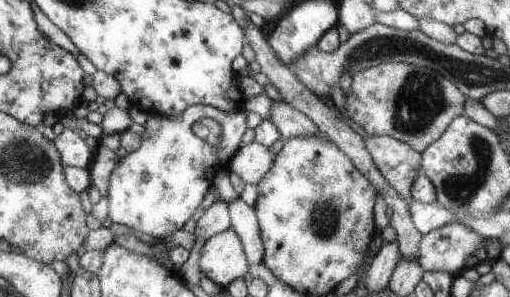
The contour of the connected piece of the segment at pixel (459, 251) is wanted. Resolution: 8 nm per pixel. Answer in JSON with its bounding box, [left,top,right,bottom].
[418,223,488,276]

